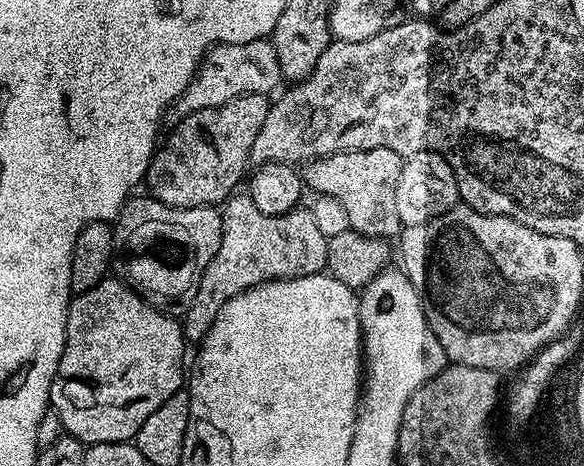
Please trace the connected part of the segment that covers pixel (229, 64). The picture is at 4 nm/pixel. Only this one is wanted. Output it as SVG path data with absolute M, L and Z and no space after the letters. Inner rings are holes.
M270 40L250 41L244 45L216 45L215 48L210 50L207 56L204 57L198 73L195 74L191 85L187 88L187 92L179 98L177 109L180 109L180 114L186 115L196 113L202 109L221 107L225 103L229 103L233 100L234 97L240 97L241 95L253 95L254 93L271 95L274 94L273 91L278 87L282 77L281 63L277 59L275 46Z

